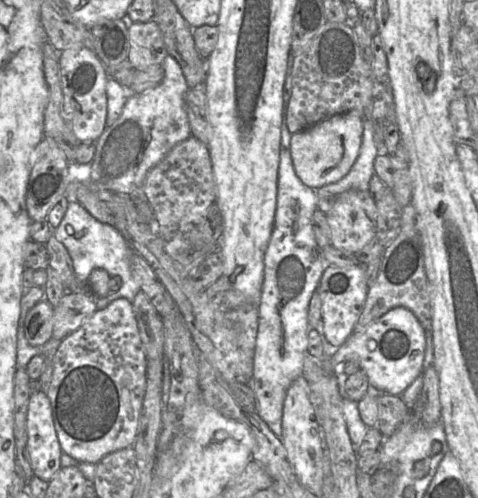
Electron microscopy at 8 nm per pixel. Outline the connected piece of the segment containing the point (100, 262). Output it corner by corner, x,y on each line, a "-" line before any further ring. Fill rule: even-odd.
69,202
62,221
54,230
54,235
67,249
73,263
76,277
88,281
94,269
104,269
111,276
121,279
118,291
108,296
99,297
96,301
97,309
103,309
118,298
125,298
132,302
141,287
135,281
130,269
130,256
134,252
122,234
113,226
95,219
83,206
77,202

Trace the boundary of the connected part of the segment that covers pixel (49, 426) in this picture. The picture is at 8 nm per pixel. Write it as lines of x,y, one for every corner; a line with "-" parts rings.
41,390
30,395
26,430
27,451
34,476
49,482
61,468
62,450
55,431
49,399

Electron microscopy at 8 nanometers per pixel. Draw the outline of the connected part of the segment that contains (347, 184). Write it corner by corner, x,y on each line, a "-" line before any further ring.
364,118
360,151
352,168
338,182
313,189
317,195
339,195
349,190
369,192
369,182
375,173
374,160
378,155
374,142
375,126
376,122
373,119

